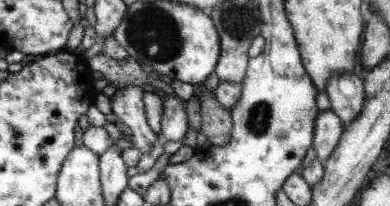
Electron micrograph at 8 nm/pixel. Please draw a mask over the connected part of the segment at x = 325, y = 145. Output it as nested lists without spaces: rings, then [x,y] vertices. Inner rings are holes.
[[[332,109],[320,111],[316,119],[313,150],[321,162],[325,162],[335,150],[344,130],[342,121]]]

